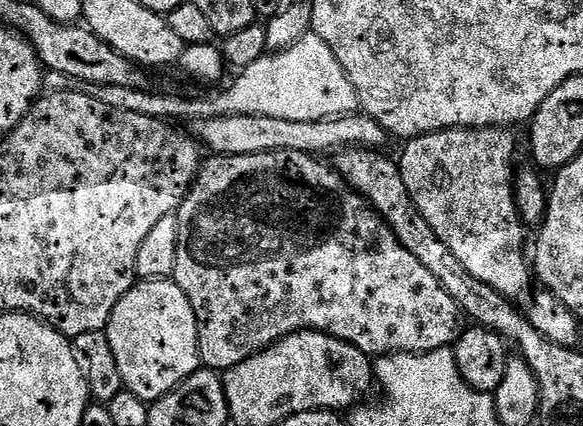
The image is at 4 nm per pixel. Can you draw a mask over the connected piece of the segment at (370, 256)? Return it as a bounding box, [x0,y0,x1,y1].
[172,152,462,370]

